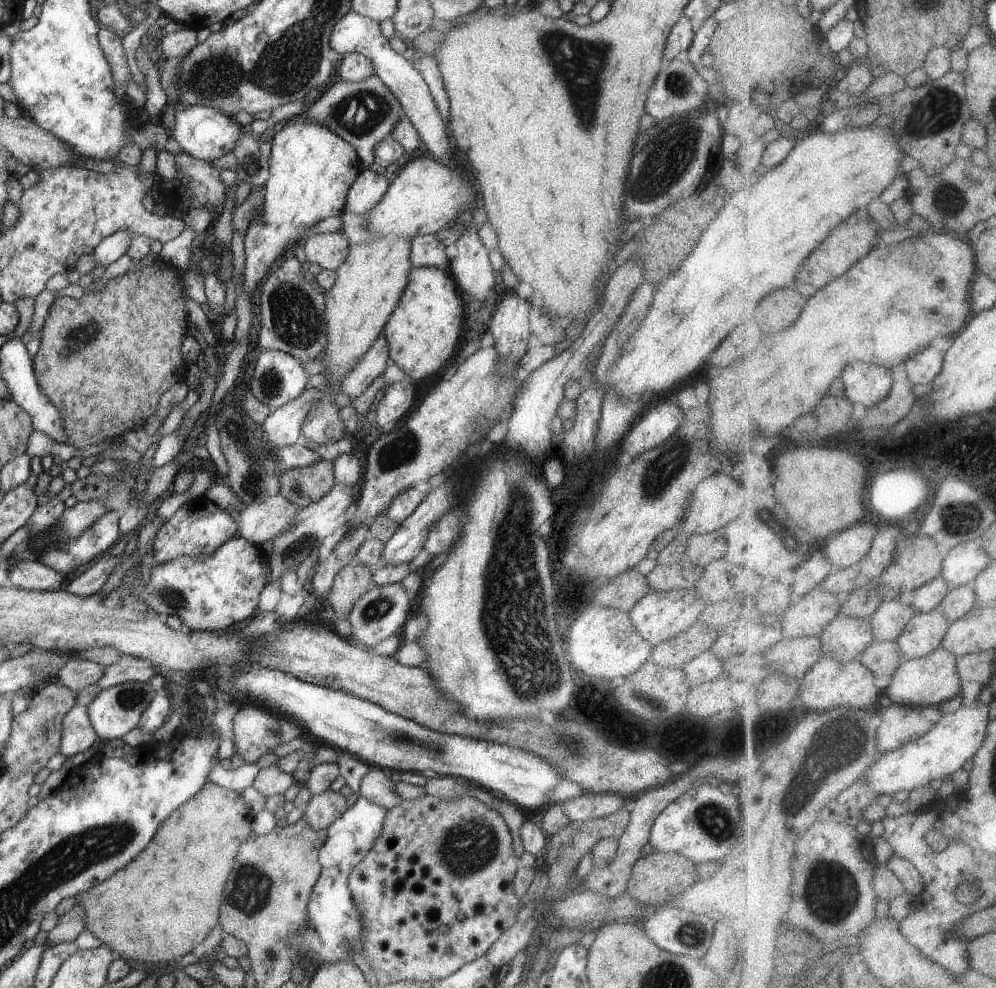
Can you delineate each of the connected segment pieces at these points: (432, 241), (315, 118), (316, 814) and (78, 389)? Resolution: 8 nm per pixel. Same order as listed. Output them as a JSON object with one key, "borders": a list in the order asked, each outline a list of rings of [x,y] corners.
{"borders":[[[[420,235],[412,238],[411,261],[414,267],[434,267],[448,270],[446,245],[435,235]]],[[[376,76],[361,81],[340,80],[309,103],[297,117],[307,123],[320,126],[336,133],[342,140],[351,144],[361,160],[363,168],[368,168],[374,160],[377,142],[391,134],[393,126],[400,120],[403,108],[392,91]]],[[[328,789],[322,794],[313,795],[303,817],[314,830],[326,830],[347,808],[348,802],[340,791]]],[[[154,264],[154,266],[142,266],[136,271],[123,274],[108,280],[100,291],[85,292],[80,299],[73,297],[58,297],[51,305],[48,316],[40,330],[41,345],[38,352],[32,357],[34,374],[40,385],[40,390],[50,399],[52,406],[60,412],[66,438],[62,443],[72,445],[76,449],[84,449],[90,445],[97,445],[108,439],[121,436],[127,430],[140,428],[145,425],[148,417],[151,417],[158,408],[158,400],[176,382],[186,380],[188,365],[182,359],[180,348],[183,339],[189,334],[190,322],[188,309],[185,307],[186,291],[182,288],[182,272],[178,269],[168,268],[166,264]]]]}

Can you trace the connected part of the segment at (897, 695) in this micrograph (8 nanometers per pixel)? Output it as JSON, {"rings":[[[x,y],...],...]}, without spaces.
{"rings":[[[942,646],[936,652],[919,659],[905,659],[897,670],[893,682],[885,691],[896,705],[927,707],[942,705],[948,700],[962,696],[962,674],[960,658]]]}

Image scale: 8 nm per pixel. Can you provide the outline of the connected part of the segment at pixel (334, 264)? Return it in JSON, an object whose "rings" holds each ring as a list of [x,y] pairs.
{"rings":[[[333,232],[306,236],[301,245],[308,262],[333,271],[346,260],[349,247],[343,233]]]}

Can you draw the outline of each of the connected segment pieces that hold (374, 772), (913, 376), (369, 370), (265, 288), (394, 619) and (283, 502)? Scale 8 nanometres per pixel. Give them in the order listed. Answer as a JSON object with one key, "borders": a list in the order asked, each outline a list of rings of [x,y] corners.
{"borders":[[[[370,767],[362,779],[359,794],[388,811],[403,801],[395,789],[395,782],[388,777],[387,772],[378,767]]],[[[935,347],[922,351],[916,358],[911,358],[906,362],[908,378],[922,387],[930,385],[944,370],[945,355],[945,352]]],[[[381,334],[361,356],[361,361],[341,380],[339,391],[351,400],[357,399],[379,374],[383,374],[388,358],[389,346],[385,336]]],[[[292,256],[292,260],[296,260],[296,266],[288,266],[286,262],[274,270],[262,284],[260,284],[260,336],[258,336],[259,350],[275,350],[282,351],[286,354],[297,358],[301,363],[308,362],[319,358],[325,351],[328,342],[327,322],[325,321],[325,295],[324,292],[313,283],[308,282],[304,277],[302,264],[297,260],[296,256]]],[[[392,583],[384,586],[372,585],[371,589],[362,595],[362,598],[356,602],[352,607],[352,610],[349,612],[349,617],[347,618],[350,621],[351,627],[353,628],[351,640],[356,644],[360,644],[365,648],[374,648],[379,642],[392,636],[396,630],[404,629],[404,624],[412,615],[412,602],[406,594],[406,589],[403,587],[403,584]]],[[[280,494],[265,498],[264,502],[246,505],[239,514],[237,535],[260,546],[286,531],[299,510],[299,506]]]]}

